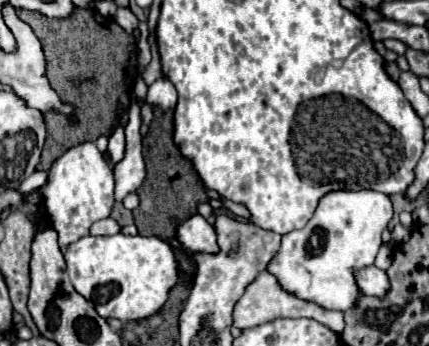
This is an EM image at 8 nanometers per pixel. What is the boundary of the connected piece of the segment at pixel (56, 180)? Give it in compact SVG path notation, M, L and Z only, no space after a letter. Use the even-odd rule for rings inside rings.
M87 141L67 149L53 163L47 183L27 197L29 199L27 207L31 207L31 211L35 213L39 197L45 199L45 209L53 221L53 227L59 231L59 245L61 249L65 249L77 239L89 235L89 227L95 221L109 217L113 201L115 201L113 189L115 189L115 177L113 177L111 165L103 159L97 145L93 141Z

